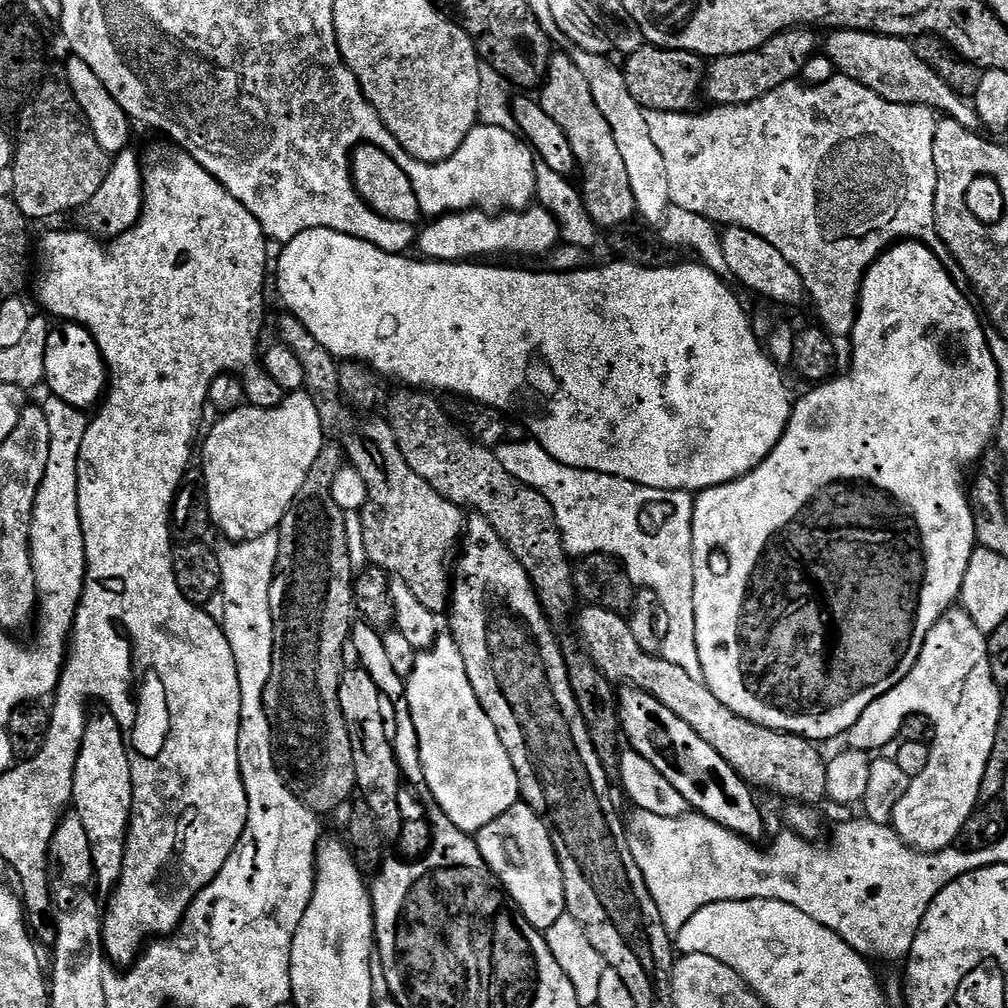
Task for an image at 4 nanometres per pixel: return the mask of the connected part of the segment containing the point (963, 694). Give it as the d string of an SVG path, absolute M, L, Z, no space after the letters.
M953 606L942 614L930 634L926 634L924 645L918 654L918 662L912 667L910 674L906 674L906 678L902 678L898 686L882 694L882 698L870 702L870 706L866 706L864 713L846 733L848 748L876 754L886 742L899 737L900 727L907 716L923 714L927 723L933 729L936 727L936 737L932 736L930 740L926 770L909 779L908 789L898 798L890 821L892 831L917 852L940 852L943 848L953 847L959 831L966 824L966 818L970 818L970 814L980 804L979 787L982 786L983 775L994 748L1001 699L1001 689L994 682L990 670L987 635L978 630L978 626L974 626L970 614L966 614L963 607Z

